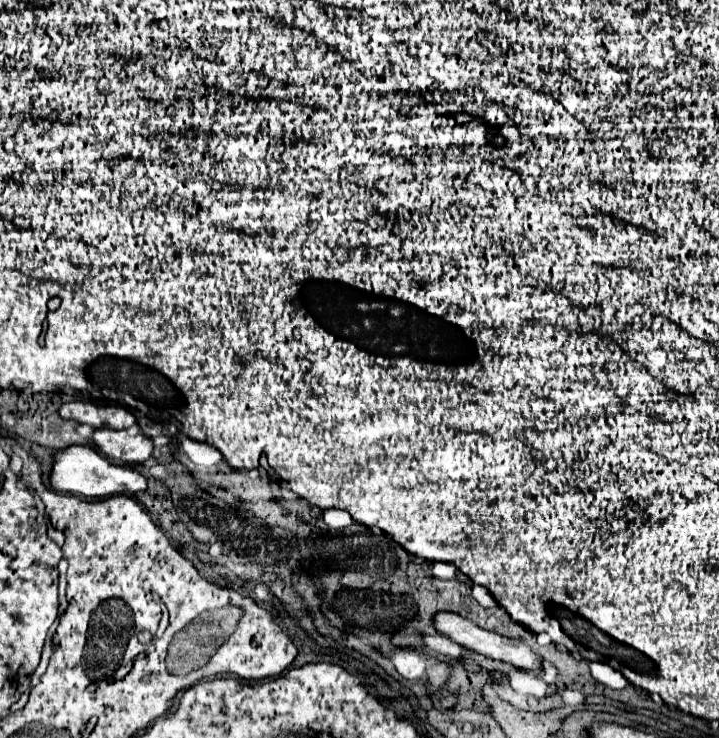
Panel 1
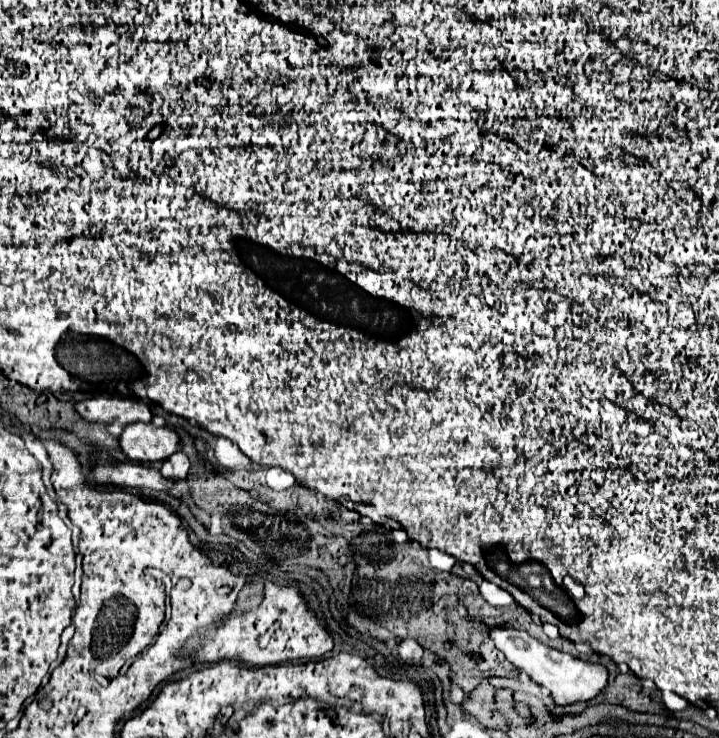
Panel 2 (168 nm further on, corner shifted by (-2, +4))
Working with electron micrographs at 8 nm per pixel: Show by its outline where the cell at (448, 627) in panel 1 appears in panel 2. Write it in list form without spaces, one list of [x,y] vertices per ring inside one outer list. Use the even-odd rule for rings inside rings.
[[[493,629],[491,639],[499,651],[507,655],[507,661],[511,661],[517,669],[523,669],[531,677],[539,677],[539,685],[547,687],[553,701],[561,707],[571,703],[587,703],[595,699],[609,681],[609,671],[601,663],[589,663],[579,657],[573,657],[571,653],[563,653],[559,649],[553,649],[549,645],[543,645],[535,637],[531,637],[527,631],[517,629]]]

